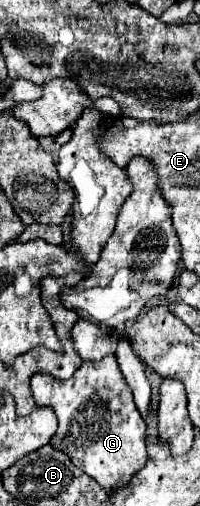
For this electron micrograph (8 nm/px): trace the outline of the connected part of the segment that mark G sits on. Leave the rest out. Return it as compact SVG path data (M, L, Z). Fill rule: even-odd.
M115 355L99 361L85 361L71 379L57 381L51 375L35 373L31 377L31 391L37 407L49 407L57 415L59 427L65 433L57 433L51 439L55 449L63 449L65 455L93 477L103 489L113 485L125 485L133 473L145 465L145 421L133 401L133 391L121 375Z

